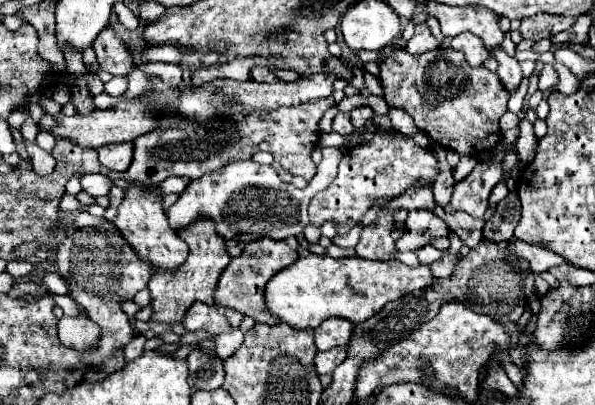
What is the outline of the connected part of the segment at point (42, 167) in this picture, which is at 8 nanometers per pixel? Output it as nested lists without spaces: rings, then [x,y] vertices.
[[[25,141],[25,145],[27,145],[29,159],[31,159],[31,163],[33,163],[33,167],[37,169],[39,175],[47,175],[47,173],[51,173],[51,171],[55,169],[55,159],[53,159],[51,153],[43,151],[43,149],[37,147],[35,143],[27,143],[27,141]]]

